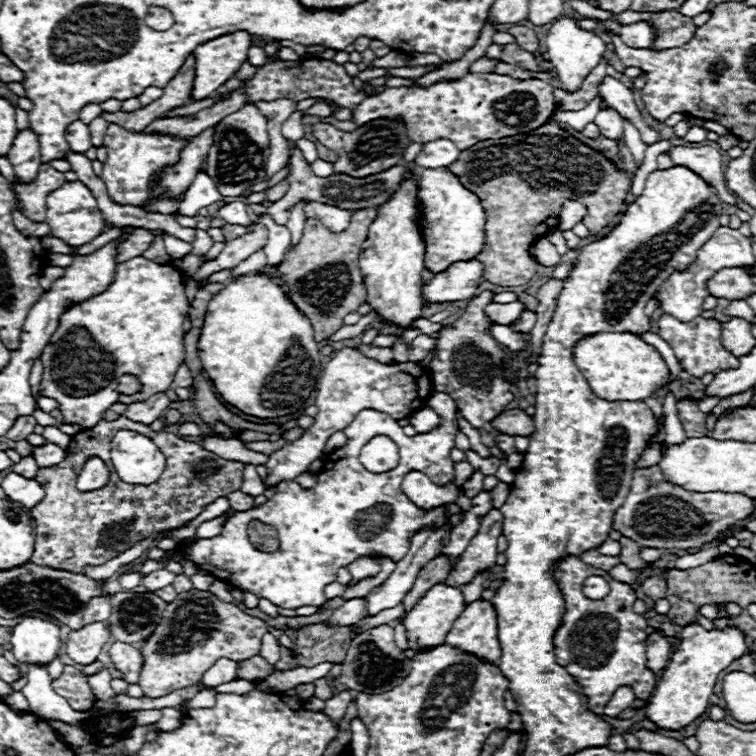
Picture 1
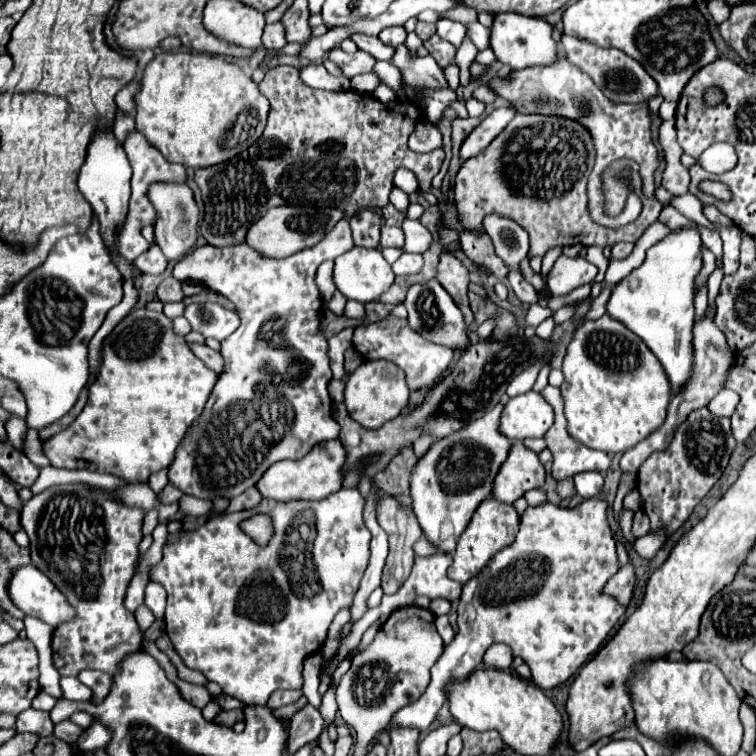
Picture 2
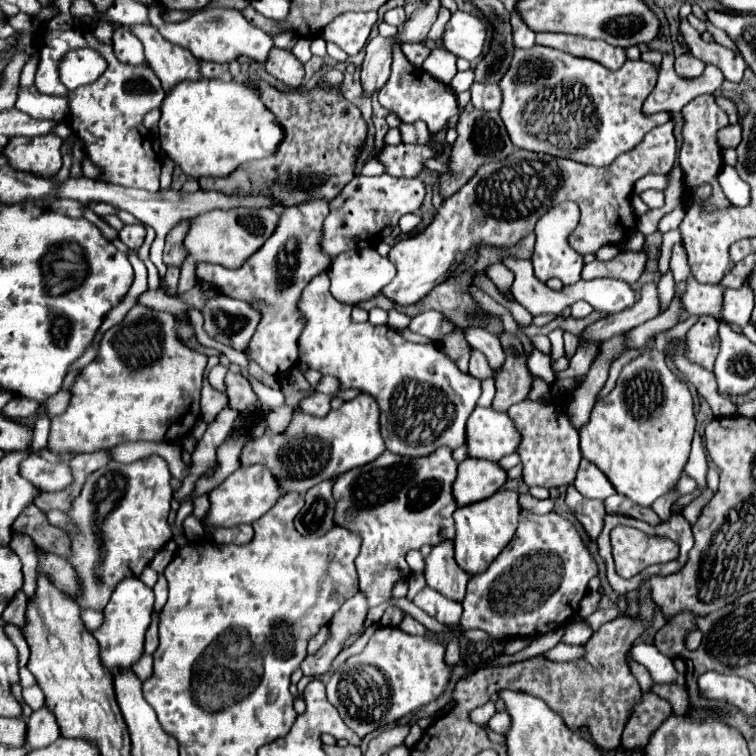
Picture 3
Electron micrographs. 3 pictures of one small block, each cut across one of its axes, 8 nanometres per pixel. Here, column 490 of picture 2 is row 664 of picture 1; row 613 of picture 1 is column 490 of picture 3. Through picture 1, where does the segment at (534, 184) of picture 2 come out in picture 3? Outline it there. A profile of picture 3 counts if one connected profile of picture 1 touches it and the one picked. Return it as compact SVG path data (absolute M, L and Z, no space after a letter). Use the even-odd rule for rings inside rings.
M672 120L656 126L644 136L640 146L624 156L618 156L608 168L592 168L566 158L516 148L506 160L484 164L456 194L446 198L442 208L438 208L434 222L426 230L392 246L388 260L396 266L396 278L382 294L396 306L416 304L434 286L444 282L446 272L462 261L468 248L478 244L512 246L520 238L534 232L536 220L548 208L564 200L574 200L580 206L580 222L568 236L568 244L576 252L590 254L598 252L604 244L618 244L636 228L634 210L628 200L632 184L647 174L667 174L674 167L677 157L678 146Z

